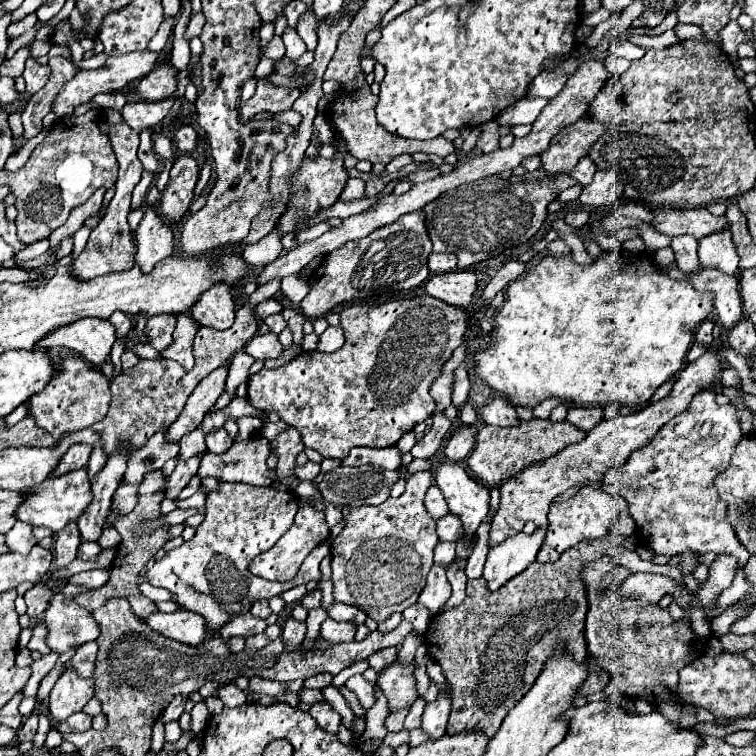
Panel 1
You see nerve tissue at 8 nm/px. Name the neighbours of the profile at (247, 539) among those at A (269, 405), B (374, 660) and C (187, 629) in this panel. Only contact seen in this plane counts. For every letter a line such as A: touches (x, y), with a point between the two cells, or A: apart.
A: apart
B: apart
C: touches (200, 615)

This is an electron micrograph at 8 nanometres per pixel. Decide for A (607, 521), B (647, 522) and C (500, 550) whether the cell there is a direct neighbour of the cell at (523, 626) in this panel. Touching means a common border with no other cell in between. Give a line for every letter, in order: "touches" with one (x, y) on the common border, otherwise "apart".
A: touches (581, 541)
B: apart
C: touches (507, 581)

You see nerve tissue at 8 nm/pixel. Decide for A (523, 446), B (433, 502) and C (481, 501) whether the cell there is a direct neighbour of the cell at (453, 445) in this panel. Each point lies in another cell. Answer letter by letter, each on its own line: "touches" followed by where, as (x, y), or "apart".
A: touches (473, 443)
B: apart
C: touches (455, 462)

